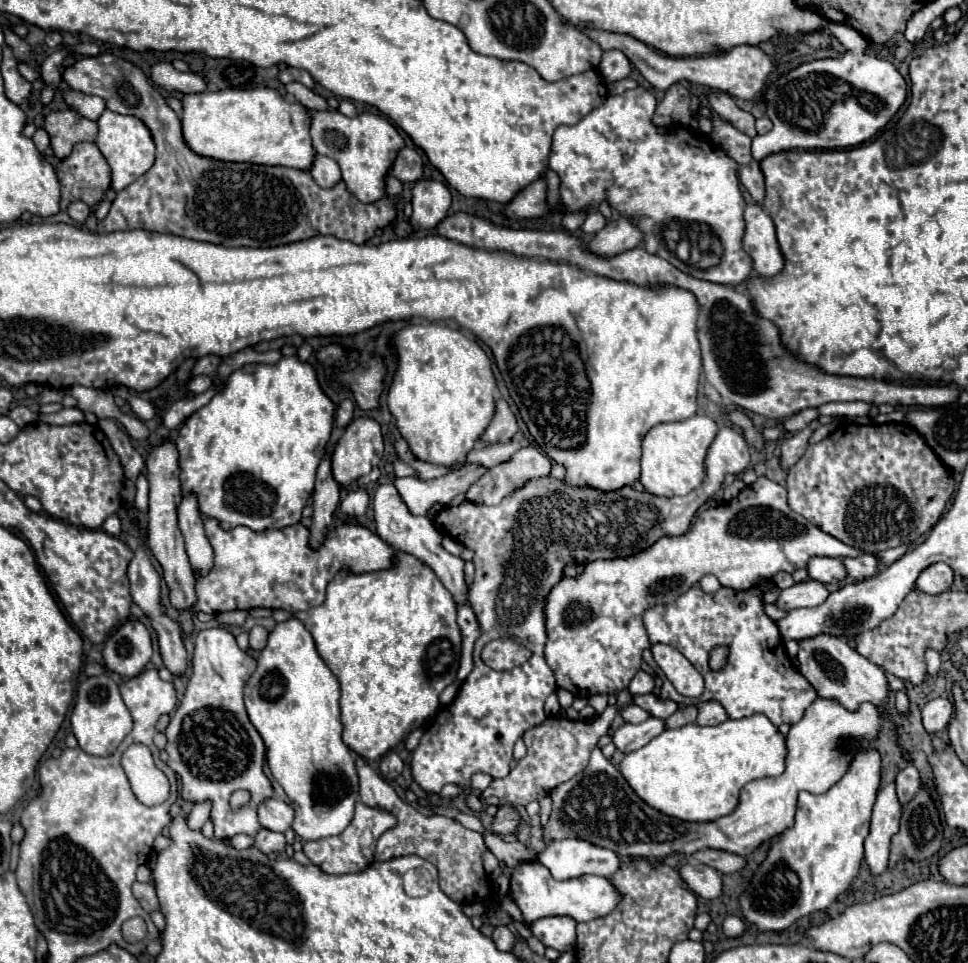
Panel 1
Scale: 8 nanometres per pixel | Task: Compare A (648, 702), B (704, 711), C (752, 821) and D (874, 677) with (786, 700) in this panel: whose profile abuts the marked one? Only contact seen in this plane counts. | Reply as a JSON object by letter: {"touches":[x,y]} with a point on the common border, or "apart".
{"A":{"touches":[669,699]},"B":{"touches":[718,702]},"C":{"touches":[804,713]},"D":{"touches":[809,683]}}

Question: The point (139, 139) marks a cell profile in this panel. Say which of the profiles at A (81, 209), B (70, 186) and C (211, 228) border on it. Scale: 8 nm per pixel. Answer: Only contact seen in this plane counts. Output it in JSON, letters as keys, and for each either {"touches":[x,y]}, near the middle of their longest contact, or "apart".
{"A":"apart","B":{"touches":[106,160]},"C":{"touches":[151,137]}}

